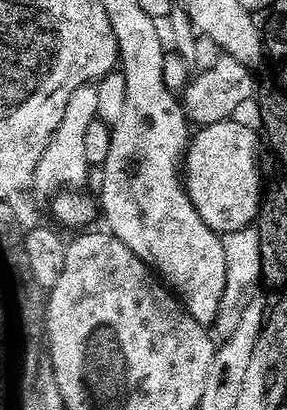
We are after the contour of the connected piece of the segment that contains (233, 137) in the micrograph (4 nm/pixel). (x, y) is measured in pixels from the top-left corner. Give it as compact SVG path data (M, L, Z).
M239 119L196 128L187 142L185 184L189 199L209 228L226 235L232 229L250 226L258 218L261 204L254 131L242 125Z

